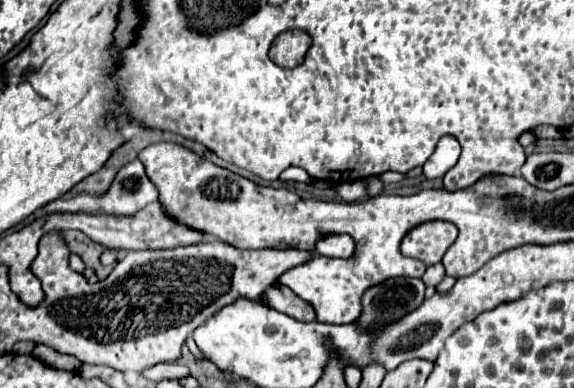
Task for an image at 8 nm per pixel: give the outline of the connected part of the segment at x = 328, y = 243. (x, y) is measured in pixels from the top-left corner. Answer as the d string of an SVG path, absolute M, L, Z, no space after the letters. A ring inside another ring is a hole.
M327 235L317 243L317 253L325 257L349 259L355 253L355 243L349 235Z

